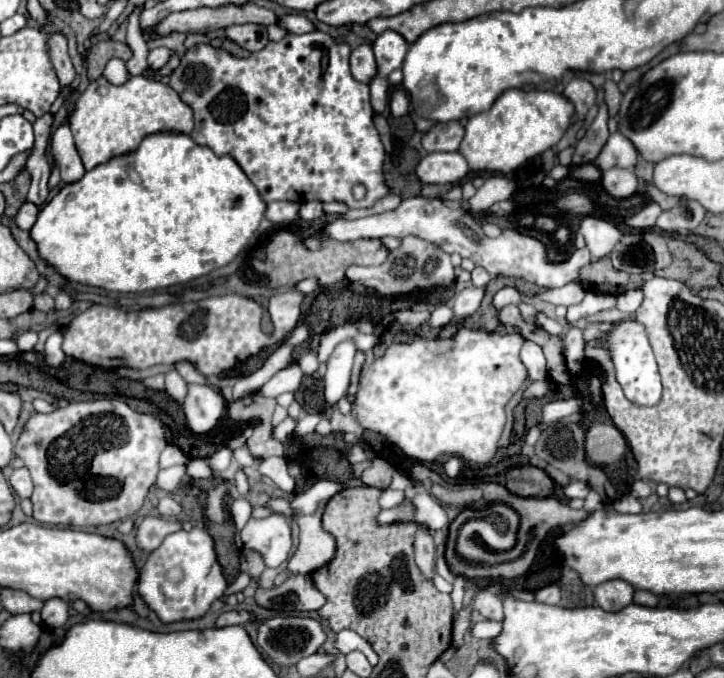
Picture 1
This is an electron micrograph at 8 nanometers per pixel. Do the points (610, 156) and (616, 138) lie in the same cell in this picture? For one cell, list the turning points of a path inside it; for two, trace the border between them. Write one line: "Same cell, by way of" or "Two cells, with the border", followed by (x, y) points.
Same cell, by way of (610, 147)

